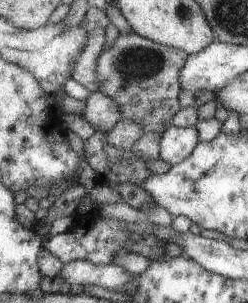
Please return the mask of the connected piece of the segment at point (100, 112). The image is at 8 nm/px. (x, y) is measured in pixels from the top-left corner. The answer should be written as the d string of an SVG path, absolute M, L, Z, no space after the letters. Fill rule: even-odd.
M98 90L91 92L85 104L81 116L93 126L95 131L105 133L123 119L123 114L115 104L115 100L111 100L109 96L101 94Z

